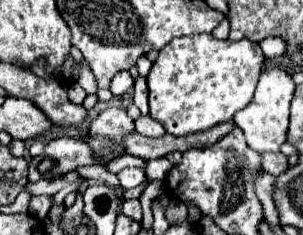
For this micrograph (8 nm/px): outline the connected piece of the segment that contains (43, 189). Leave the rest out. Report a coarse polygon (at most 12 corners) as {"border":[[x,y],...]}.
{"border":[[78,174],[58,176],[58,180],[40,180],[30,184],[30,194],[56,194]]}

